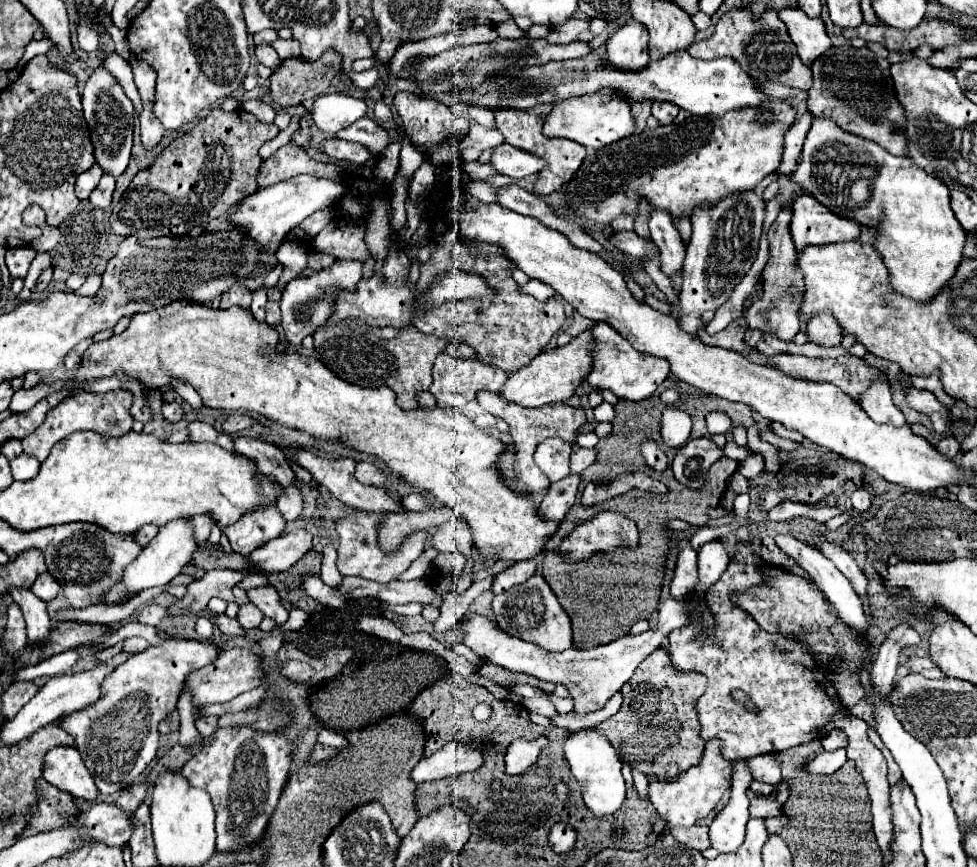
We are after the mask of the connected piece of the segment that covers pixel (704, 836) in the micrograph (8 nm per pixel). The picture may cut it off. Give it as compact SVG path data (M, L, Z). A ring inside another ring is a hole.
M692 825L688 829L674 829L672 837L688 847L694 847L698 851L704 851L710 847L710 837L708 837L708 827L700 827L700 825Z

